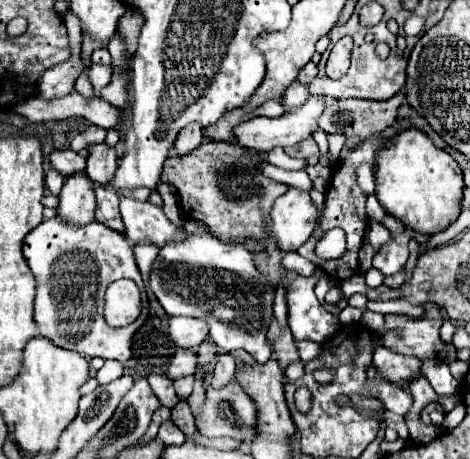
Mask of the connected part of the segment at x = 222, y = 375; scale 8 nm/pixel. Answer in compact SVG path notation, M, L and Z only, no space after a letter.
M229 353L219 354L219 361L213 371L213 387L225 387L233 381L235 359Z

